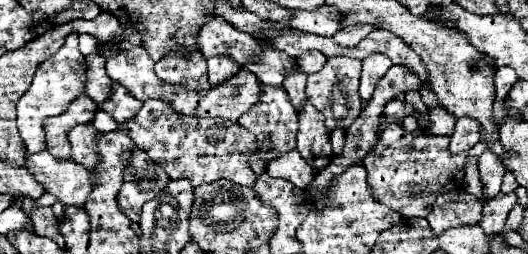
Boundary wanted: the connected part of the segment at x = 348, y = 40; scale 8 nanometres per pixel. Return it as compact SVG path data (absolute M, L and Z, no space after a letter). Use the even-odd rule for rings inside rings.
M358 23L358 25L352 25L352 27L340 29L340 33L336 33L334 39L336 39L336 43L340 43L344 47L352 47L352 45L358 45L358 41L362 37L366 37L368 33L372 33L374 29L378 29L378 27L368 25L368 23Z

